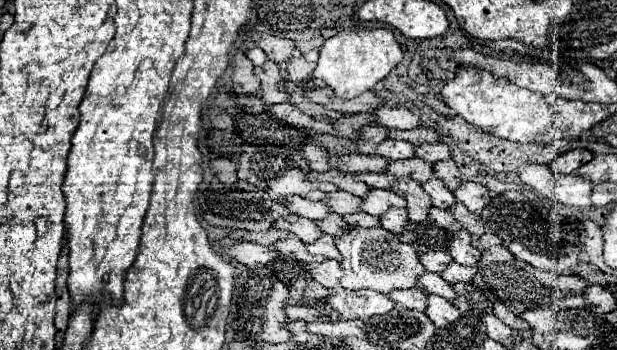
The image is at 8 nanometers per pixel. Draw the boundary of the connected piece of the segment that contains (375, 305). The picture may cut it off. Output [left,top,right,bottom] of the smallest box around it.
[324,290,394,320]

